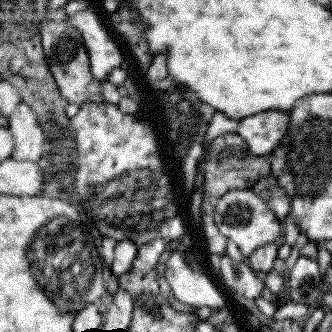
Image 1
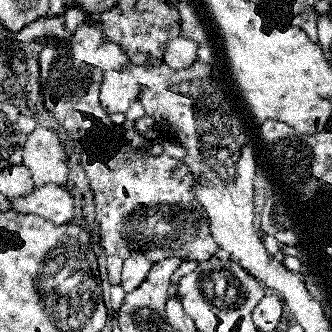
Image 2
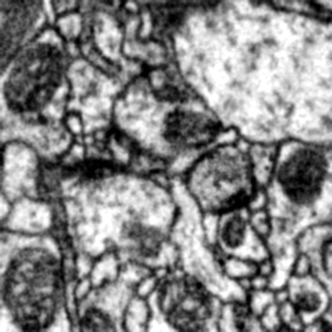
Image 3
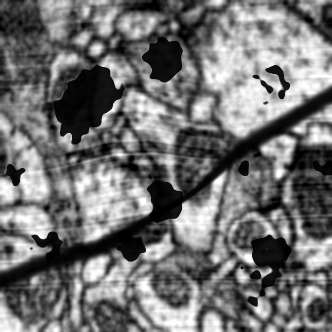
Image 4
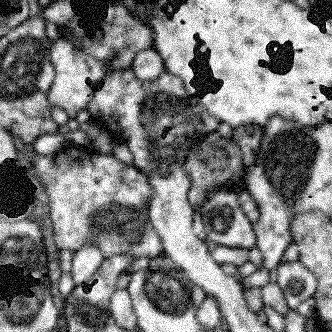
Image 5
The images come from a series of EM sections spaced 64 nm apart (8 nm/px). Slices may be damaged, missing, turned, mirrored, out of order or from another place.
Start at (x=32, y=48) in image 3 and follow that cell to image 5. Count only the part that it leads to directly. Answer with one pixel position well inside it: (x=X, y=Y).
(x=18, y=72)

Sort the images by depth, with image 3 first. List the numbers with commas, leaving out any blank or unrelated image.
3, 5, 2, 4, 1

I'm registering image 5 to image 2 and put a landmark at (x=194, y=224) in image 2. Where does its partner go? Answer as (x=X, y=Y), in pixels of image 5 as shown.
(x=135, y=225)

